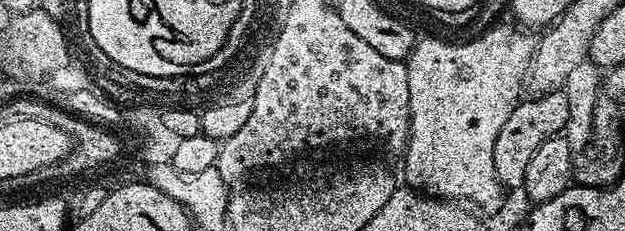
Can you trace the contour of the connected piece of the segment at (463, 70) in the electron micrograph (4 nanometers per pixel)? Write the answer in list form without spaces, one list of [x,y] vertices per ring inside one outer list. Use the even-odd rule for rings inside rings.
[[[494,26],[482,36],[462,39],[462,44],[418,39],[407,57],[409,138],[403,149],[404,183],[414,192],[450,202],[464,202],[482,213],[497,212],[505,204],[507,190],[499,182],[493,162],[495,138],[499,138],[503,122],[511,118],[511,110],[515,110],[522,95],[525,71],[535,43],[532,31],[517,26],[501,27]]]

